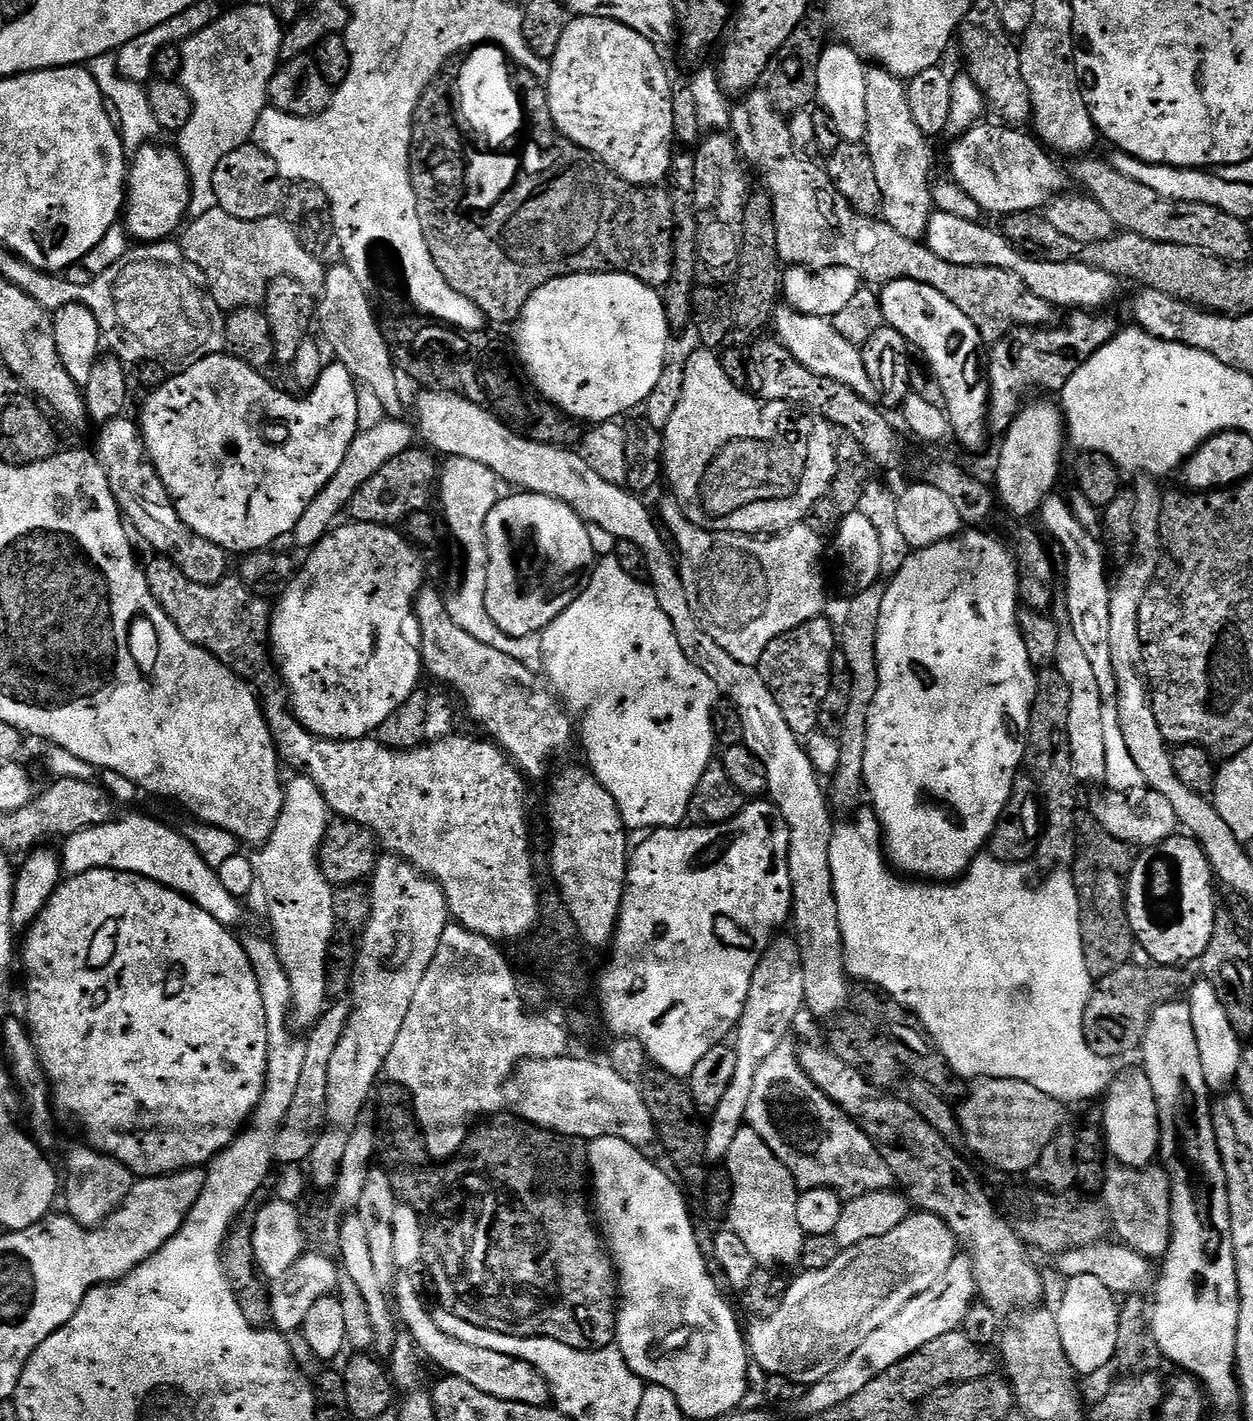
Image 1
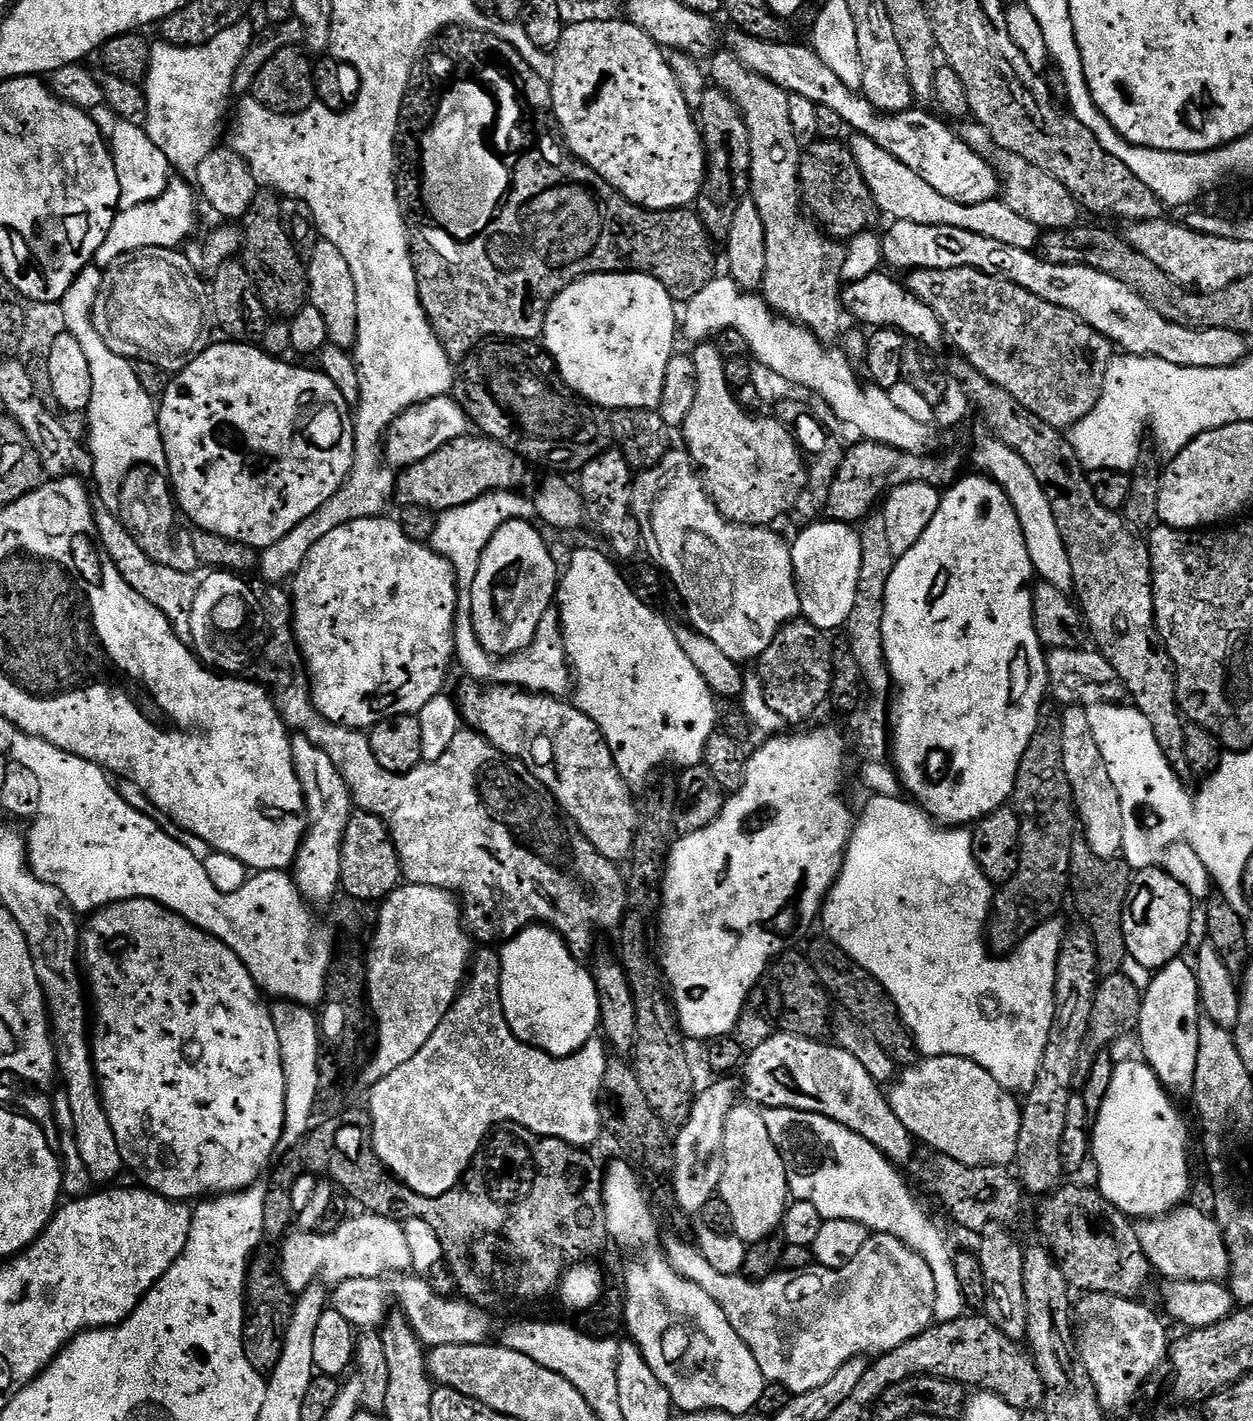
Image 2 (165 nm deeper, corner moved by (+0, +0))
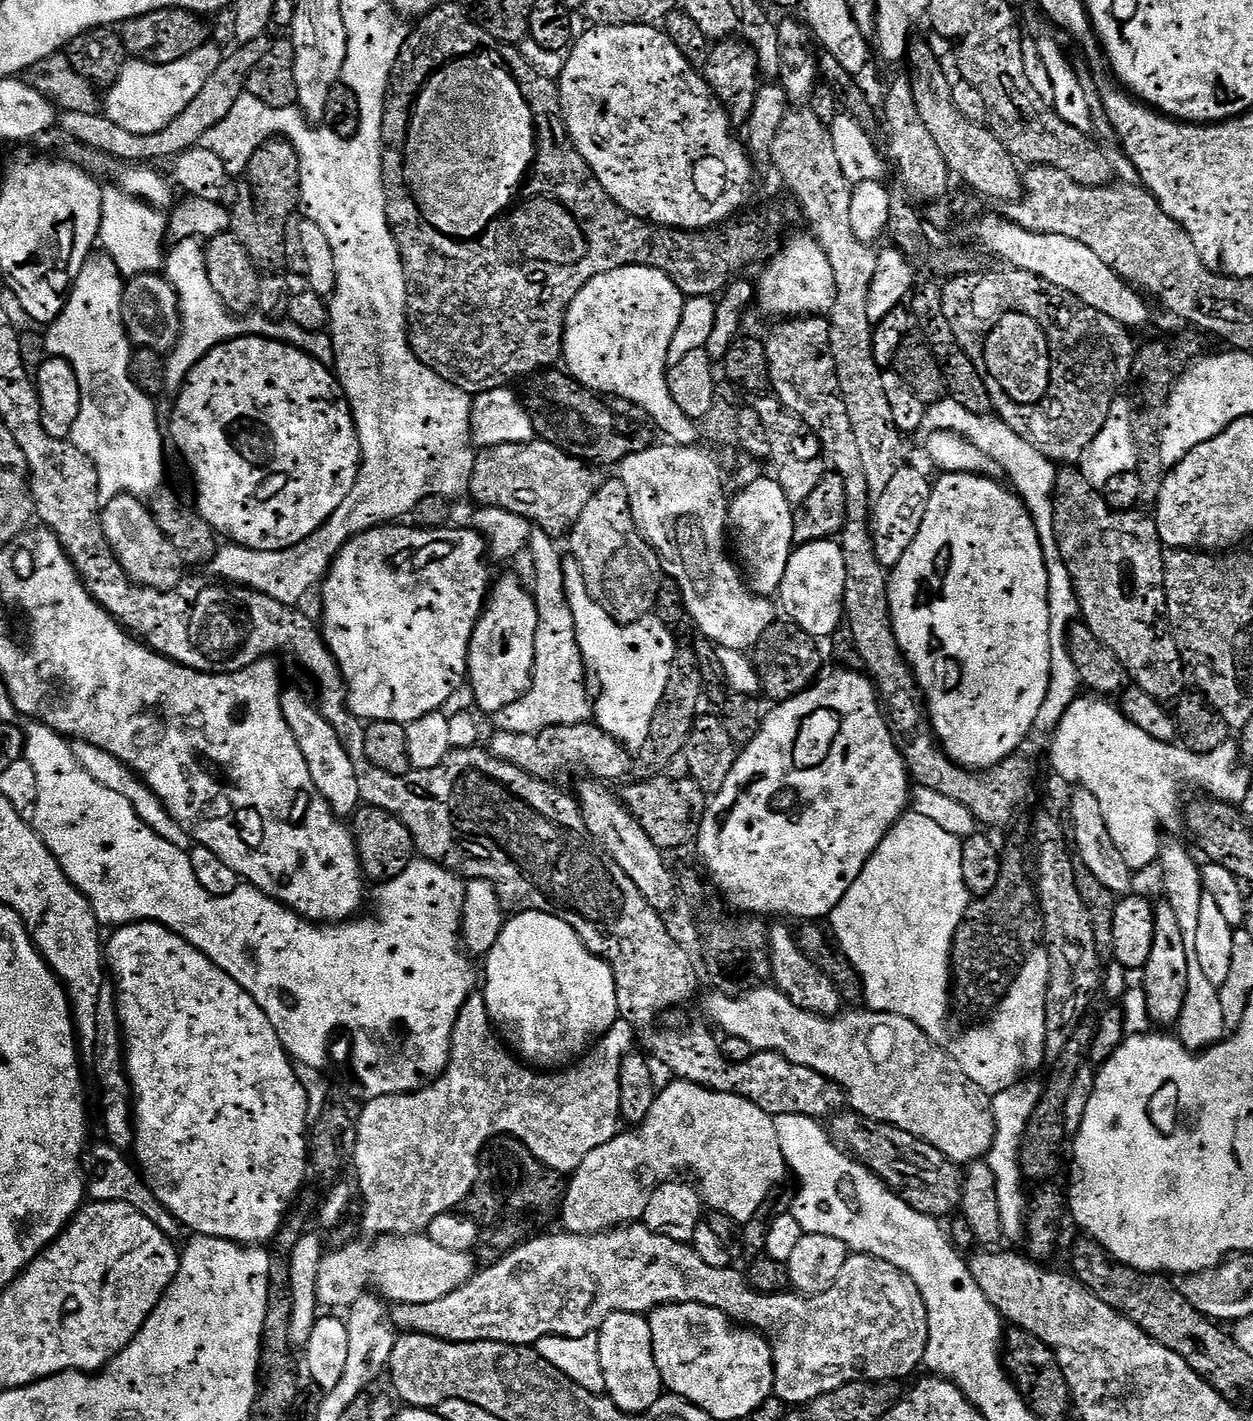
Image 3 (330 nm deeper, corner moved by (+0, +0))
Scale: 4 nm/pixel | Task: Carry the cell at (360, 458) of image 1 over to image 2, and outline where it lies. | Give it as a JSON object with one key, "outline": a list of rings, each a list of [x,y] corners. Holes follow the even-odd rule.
{"outline":[[[451,395],[439,396],[415,404],[389,426],[382,445],[382,456],[393,469],[403,470],[411,464],[422,462],[422,458],[430,458],[434,450],[442,450],[442,446],[469,435],[469,432],[470,421],[459,400]]]}

